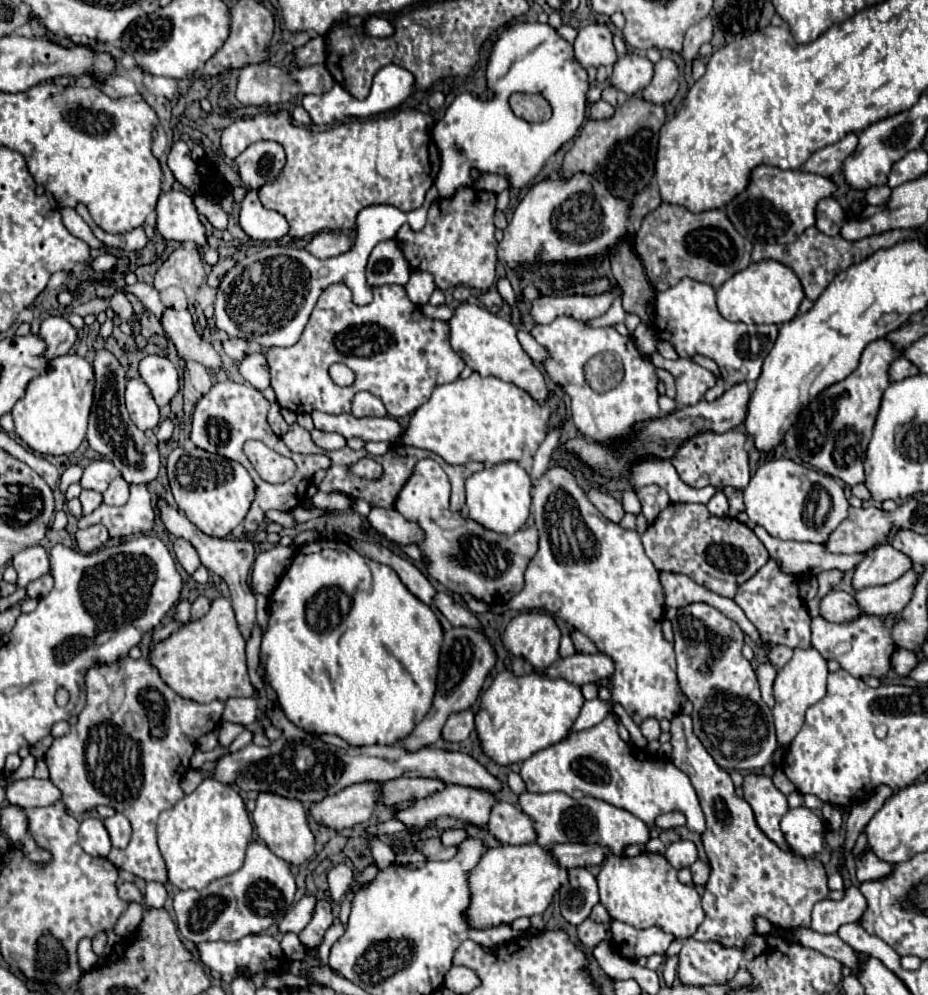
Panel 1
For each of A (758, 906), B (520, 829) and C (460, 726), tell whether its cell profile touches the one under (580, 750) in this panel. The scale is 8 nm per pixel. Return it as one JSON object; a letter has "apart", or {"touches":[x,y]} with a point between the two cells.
{"A":{"touches":[696,792]},"B":"apart","C":"apart"}

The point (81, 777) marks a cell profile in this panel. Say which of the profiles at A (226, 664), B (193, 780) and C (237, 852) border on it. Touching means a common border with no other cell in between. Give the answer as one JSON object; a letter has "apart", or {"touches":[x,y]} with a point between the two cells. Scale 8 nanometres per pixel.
{"A":{"touches":[174,690]},"B":{"touches":[180,782]},"C":{"touches":[157,836]}}

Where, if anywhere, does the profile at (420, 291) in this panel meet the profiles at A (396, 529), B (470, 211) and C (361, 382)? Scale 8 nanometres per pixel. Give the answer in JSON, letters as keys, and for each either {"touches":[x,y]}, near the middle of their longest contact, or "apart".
{"A":"apart","B":{"touches":[428,273]},"C":{"touches":[408,298]}}

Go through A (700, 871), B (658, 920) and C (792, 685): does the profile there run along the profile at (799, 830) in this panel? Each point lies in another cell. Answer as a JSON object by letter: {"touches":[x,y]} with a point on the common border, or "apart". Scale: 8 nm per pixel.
{"A":"apart","B":"apart","C":"apart"}

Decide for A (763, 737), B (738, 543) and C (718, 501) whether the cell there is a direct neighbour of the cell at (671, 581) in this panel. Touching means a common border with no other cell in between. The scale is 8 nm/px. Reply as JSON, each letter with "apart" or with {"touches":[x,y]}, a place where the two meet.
{"A":{"touches":[716,609]},"B":{"touches":[697,583]},"C":"apart"}

